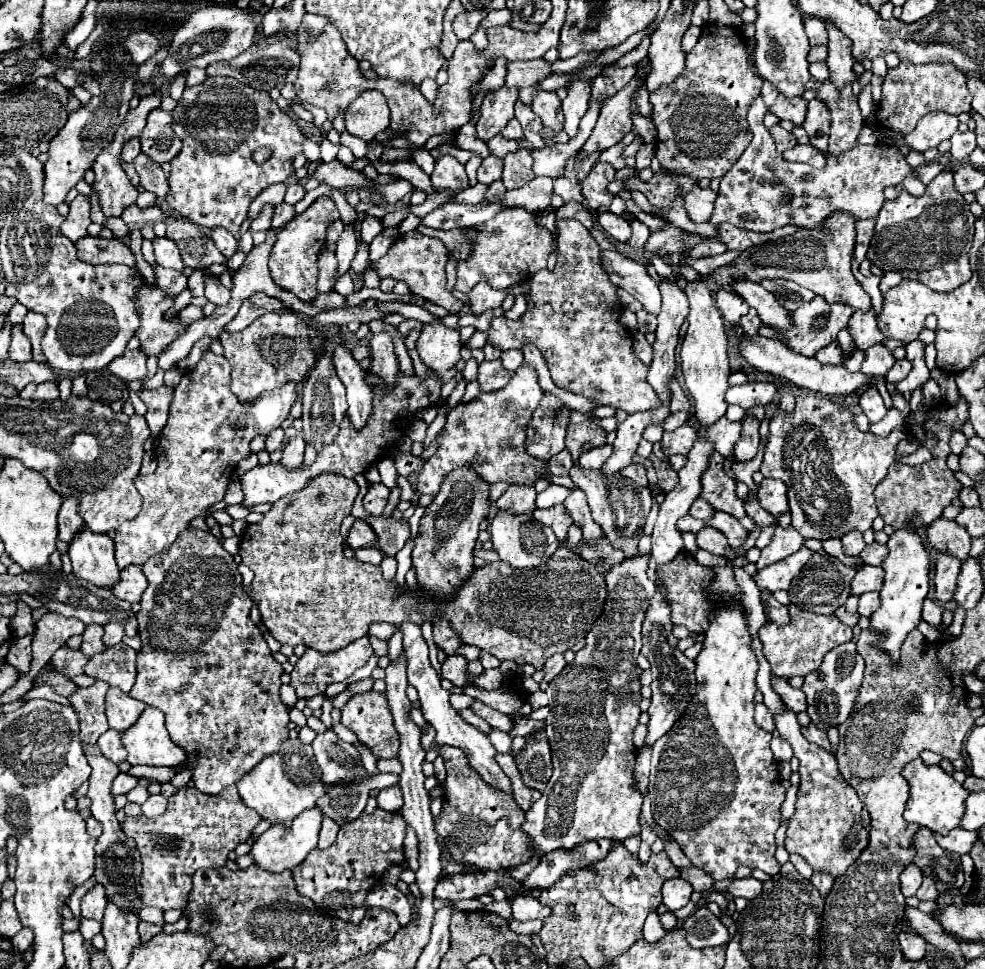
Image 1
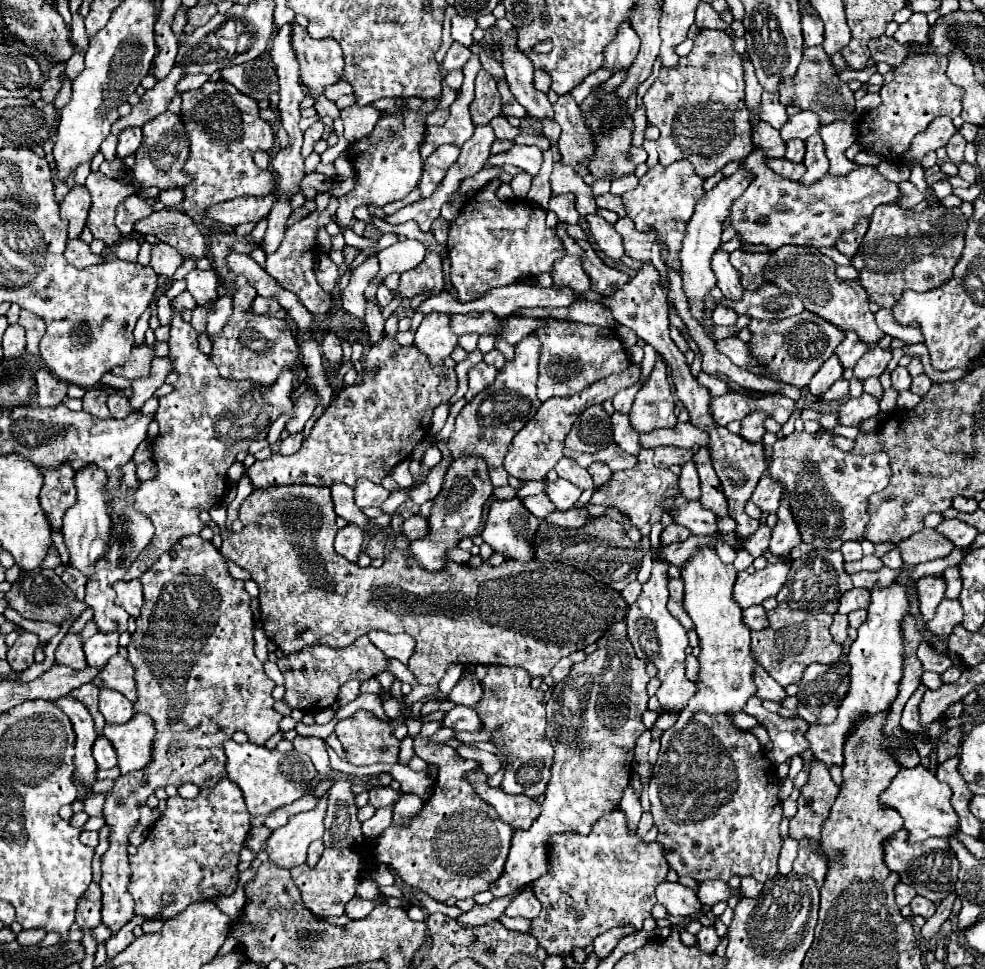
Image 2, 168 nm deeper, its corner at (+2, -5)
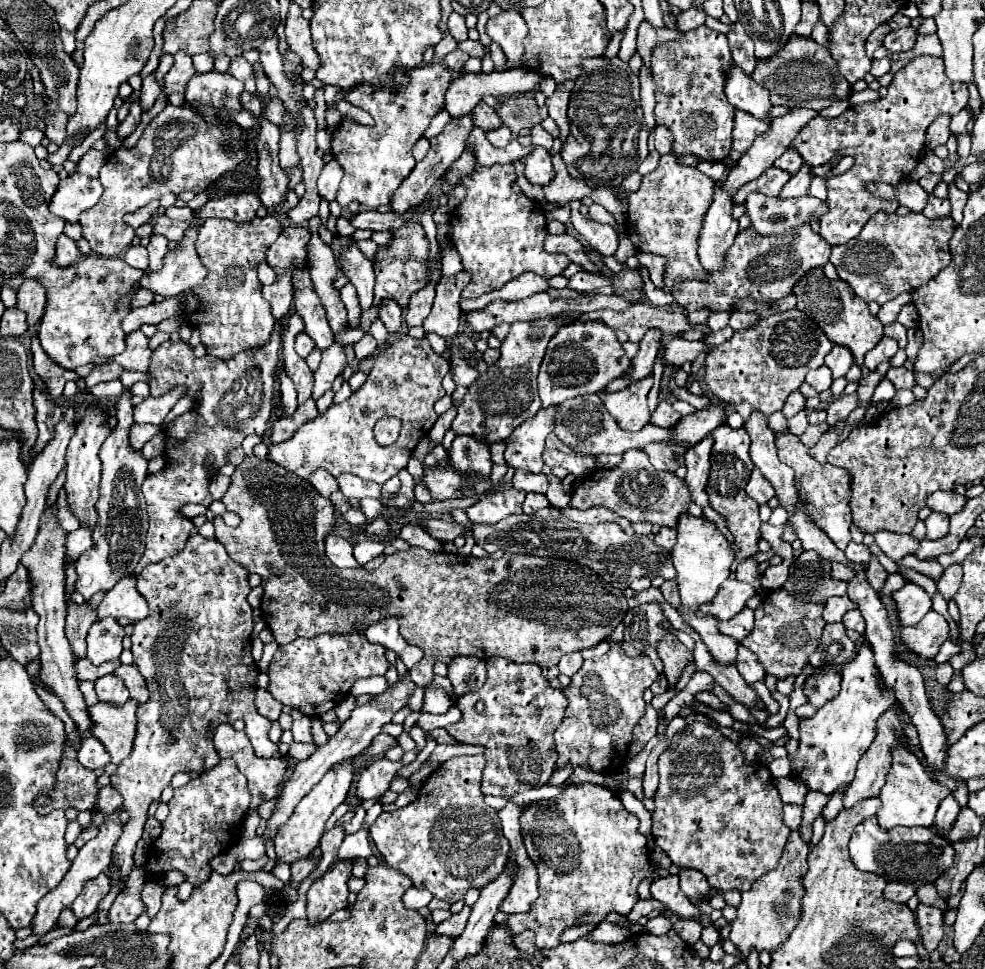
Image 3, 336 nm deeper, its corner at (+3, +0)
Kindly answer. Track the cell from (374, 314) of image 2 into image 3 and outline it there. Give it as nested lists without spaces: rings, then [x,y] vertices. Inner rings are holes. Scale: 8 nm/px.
[[[357,245],[347,247],[339,259],[341,259],[341,269],[355,285],[361,309],[365,311],[373,303],[373,285],[375,285],[373,263],[359,251]]]

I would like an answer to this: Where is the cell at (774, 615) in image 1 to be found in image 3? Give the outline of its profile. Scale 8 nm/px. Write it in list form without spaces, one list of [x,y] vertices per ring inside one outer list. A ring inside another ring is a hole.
[[[745,607],[739,615],[731,617],[729,621],[719,623],[719,631],[735,637],[737,641],[741,641],[745,635],[749,635],[751,629],[753,629],[753,609],[749,609],[749,607]]]

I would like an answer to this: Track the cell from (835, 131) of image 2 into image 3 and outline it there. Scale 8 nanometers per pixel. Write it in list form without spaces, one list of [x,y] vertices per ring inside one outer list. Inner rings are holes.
[[[813,177],[811,181],[811,187],[809,187],[809,193],[821,201],[825,201],[825,195],[827,195],[827,179],[825,177]]]

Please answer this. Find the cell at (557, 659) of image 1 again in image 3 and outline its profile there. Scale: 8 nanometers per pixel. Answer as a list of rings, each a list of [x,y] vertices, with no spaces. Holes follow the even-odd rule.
[[[579,653],[563,655],[563,657],[561,657],[561,661],[559,661],[559,671],[561,671],[561,675],[571,677],[571,675],[575,675],[575,673],[579,671],[581,663],[583,663],[583,657],[581,657]]]

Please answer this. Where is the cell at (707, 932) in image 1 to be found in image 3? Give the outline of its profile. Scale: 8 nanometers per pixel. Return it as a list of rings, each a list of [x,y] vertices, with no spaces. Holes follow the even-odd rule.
[[[707,925],[707,927],[703,927],[701,941],[703,941],[707,947],[713,947],[715,943],[719,943],[719,931],[717,931],[713,925]]]

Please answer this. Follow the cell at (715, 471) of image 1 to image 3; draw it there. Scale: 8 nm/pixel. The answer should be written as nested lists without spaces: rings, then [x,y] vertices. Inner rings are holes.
[[[707,437],[707,439],[701,439],[699,445],[691,447],[691,451],[685,453],[685,467],[687,467],[685,483],[689,485],[691,497],[699,507],[709,505],[705,487],[707,487],[707,479],[709,479],[709,473],[711,473],[711,467],[709,467],[711,447],[713,447],[713,439]]]

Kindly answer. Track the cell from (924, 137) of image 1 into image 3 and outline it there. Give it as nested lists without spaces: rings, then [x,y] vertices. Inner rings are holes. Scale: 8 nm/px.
[[[939,115],[927,129],[927,147],[935,149],[937,145],[945,145],[951,131],[949,131],[949,121],[951,117],[949,115]]]

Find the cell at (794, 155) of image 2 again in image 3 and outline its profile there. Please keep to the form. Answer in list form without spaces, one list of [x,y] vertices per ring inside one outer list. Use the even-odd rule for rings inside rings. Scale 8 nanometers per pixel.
[[[789,147],[789,149],[785,151],[785,155],[779,157],[773,165],[775,165],[775,167],[781,167],[781,169],[785,169],[785,171],[789,171],[789,173],[797,173],[799,167],[803,165],[803,157],[799,155],[799,151],[797,151],[795,147]]]

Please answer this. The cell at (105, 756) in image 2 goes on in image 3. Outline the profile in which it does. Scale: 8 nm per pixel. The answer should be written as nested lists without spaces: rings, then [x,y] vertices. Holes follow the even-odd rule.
[[[91,737],[81,741],[77,759],[87,769],[103,769],[111,761],[111,755],[107,755],[107,749],[103,747],[103,743],[99,743],[99,739]]]

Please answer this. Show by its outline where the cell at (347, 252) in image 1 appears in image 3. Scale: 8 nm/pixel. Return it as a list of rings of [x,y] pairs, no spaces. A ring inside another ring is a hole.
[[[443,63],[421,65],[411,71],[409,85],[391,87],[355,87],[347,93],[347,101],[373,115],[375,125],[363,127],[351,119],[343,119],[333,133],[331,153],[345,169],[345,177],[339,185],[337,203],[345,209],[351,201],[357,201],[369,209],[377,209],[391,201],[393,191],[407,179],[415,167],[411,155],[413,145],[423,137],[431,123],[431,117],[443,109],[445,91],[449,89],[453,75]]]

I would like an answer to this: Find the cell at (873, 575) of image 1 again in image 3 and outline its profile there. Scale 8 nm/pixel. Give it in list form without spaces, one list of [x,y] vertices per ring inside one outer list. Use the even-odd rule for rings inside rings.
[[[847,595],[843,597],[831,597],[827,603],[825,603],[825,611],[823,611],[823,619],[827,623],[835,623],[835,621],[841,621],[841,617],[855,609],[855,603],[851,603],[851,599]]]

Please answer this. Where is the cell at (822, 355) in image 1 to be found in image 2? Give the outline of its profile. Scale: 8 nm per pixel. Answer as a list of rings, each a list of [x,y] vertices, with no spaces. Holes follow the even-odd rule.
[[[832,356],[828,360],[828,364],[824,364],[824,368],[820,368],[820,372],[816,372],[816,376],[812,376],[812,380],[808,384],[810,394],[820,398],[840,376],[842,376],[842,368],[840,368],[840,364],[836,364],[836,356]]]

